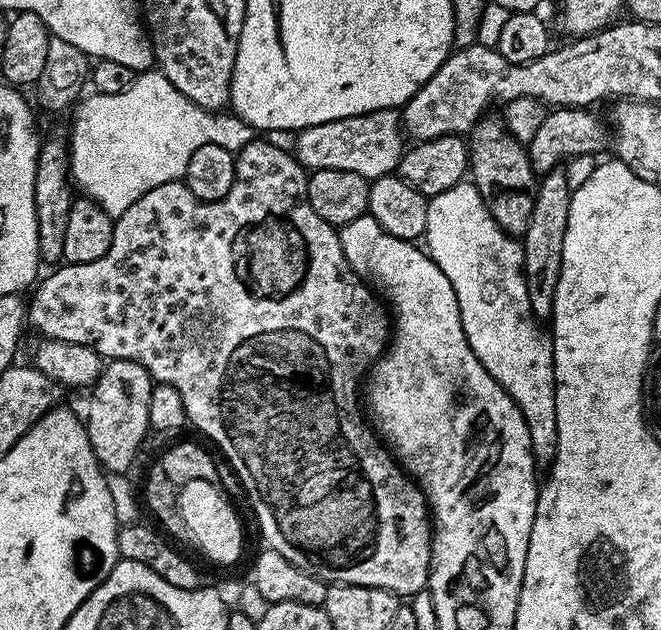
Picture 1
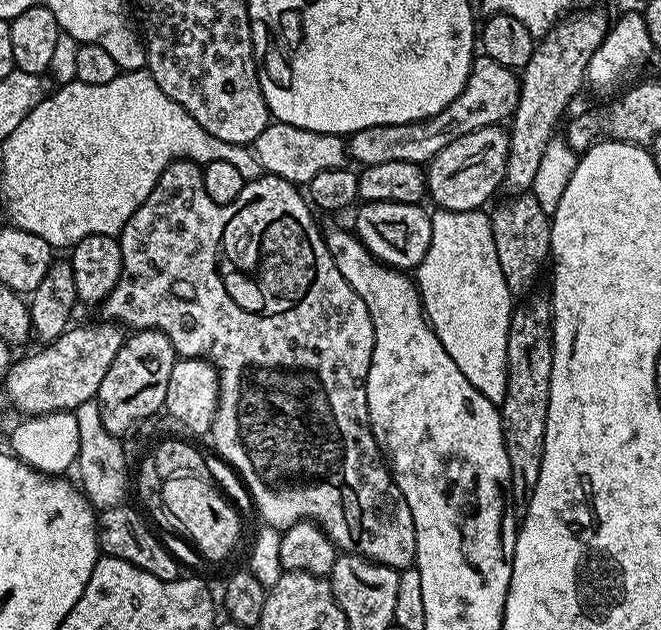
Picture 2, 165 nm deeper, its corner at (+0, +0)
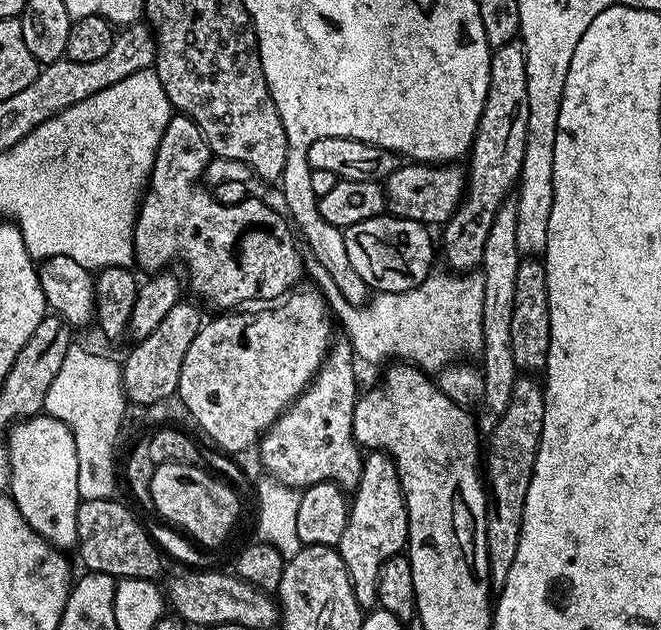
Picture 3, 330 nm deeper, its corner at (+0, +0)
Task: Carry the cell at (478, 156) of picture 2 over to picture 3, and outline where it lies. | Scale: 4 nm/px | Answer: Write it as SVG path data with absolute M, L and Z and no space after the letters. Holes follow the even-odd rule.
M404 162L390 174L386 181L387 211L404 220L413 220L425 226L442 226L452 217L464 198L466 172L459 163L421 164Z

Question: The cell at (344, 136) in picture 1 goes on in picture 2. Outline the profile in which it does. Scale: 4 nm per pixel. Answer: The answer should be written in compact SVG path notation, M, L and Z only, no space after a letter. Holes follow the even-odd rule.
M270 122L262 134L258 134L254 151L261 169L269 176L286 178L291 184L306 186L314 178L314 174L322 174L322 170L334 170L345 167L349 163L348 145L345 137L302 130L298 126Z

